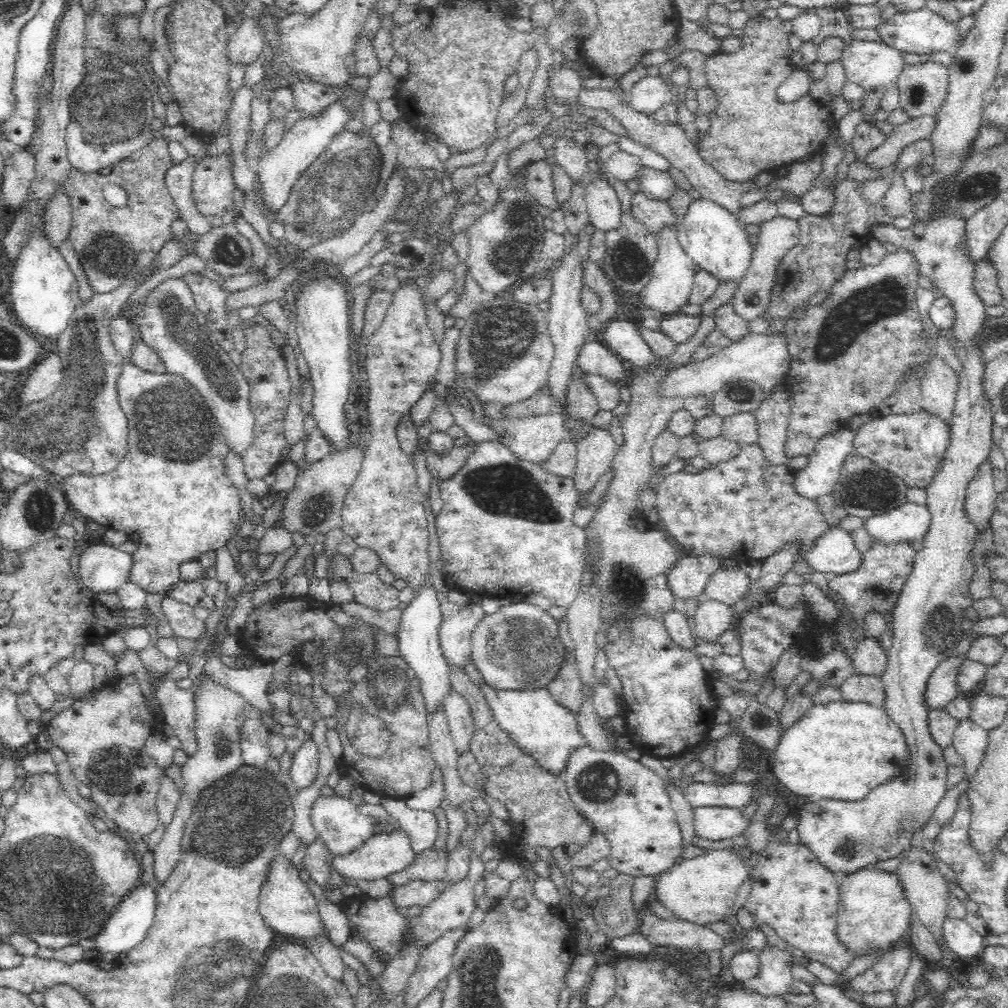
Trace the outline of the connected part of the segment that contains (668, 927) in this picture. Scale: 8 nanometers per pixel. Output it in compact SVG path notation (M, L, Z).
M648 908L639 912L639 932L654 952L660 946L672 946L709 953L726 946L724 939L710 928L681 918L662 918Z

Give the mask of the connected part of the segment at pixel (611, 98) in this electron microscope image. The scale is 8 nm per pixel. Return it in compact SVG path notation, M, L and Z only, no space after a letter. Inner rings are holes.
M582 89L576 102L581 106L588 107L592 110L604 110L610 113L622 128L626 130L625 136L634 140L636 144L644 146L652 150L654 153L664 157L671 168L680 170L686 178L688 178L691 186L696 189L702 198L713 200L716 204L722 205L727 210L730 210L738 219L738 212L740 212L740 200L746 192L752 190L760 190L766 183L769 183L775 175L772 173L760 174L753 179L744 182L730 182L724 180L716 170L710 168L704 160L698 155L695 150L694 144L689 135L686 134L678 124L668 124L655 120L653 116L646 115L645 113L638 113L629 104L628 99L624 98L622 94L616 91L603 90L603 89Z

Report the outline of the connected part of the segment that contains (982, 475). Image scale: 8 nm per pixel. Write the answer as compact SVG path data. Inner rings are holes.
M986 461L969 482L963 500L963 514L967 522L979 532L988 526L988 521L995 511L997 492L993 480L993 467Z

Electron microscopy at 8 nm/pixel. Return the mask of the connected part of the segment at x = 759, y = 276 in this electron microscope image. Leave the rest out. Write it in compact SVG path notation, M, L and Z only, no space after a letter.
M780 216L764 222L760 229L760 234L753 242L754 249L748 268L740 280L738 292L734 294L734 298L731 300L738 315L742 315L744 319L749 321L763 315L766 308L769 308L772 288L774 288L774 282L776 282L776 268L778 268L782 258L786 256L786 252L789 252L790 248L794 248L798 244L799 237L801 236L798 221Z

